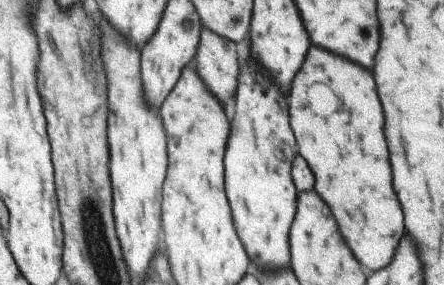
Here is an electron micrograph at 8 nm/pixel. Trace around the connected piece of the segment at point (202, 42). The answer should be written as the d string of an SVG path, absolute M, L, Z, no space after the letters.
M201 27L196 57L192 59L194 71L202 79L204 87L222 106L232 95L238 85L238 59L235 42Z

